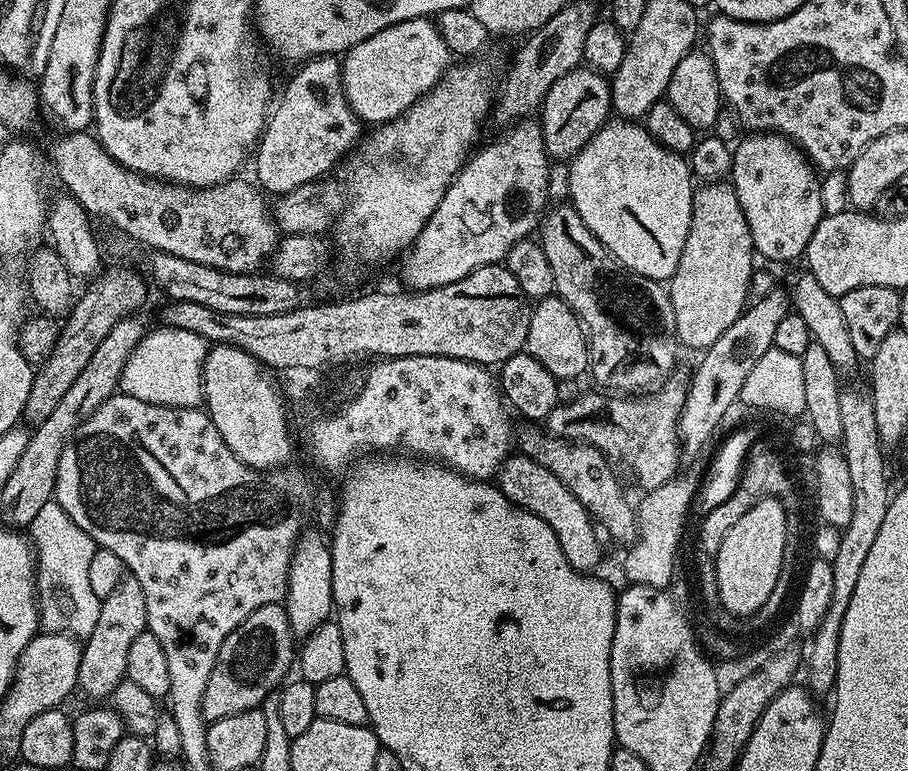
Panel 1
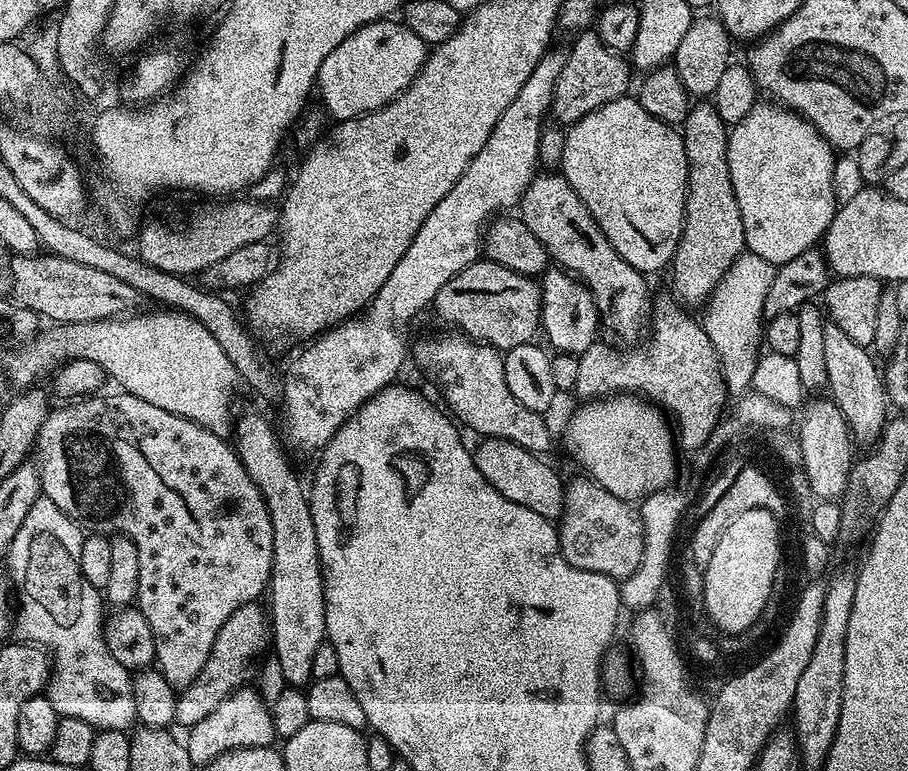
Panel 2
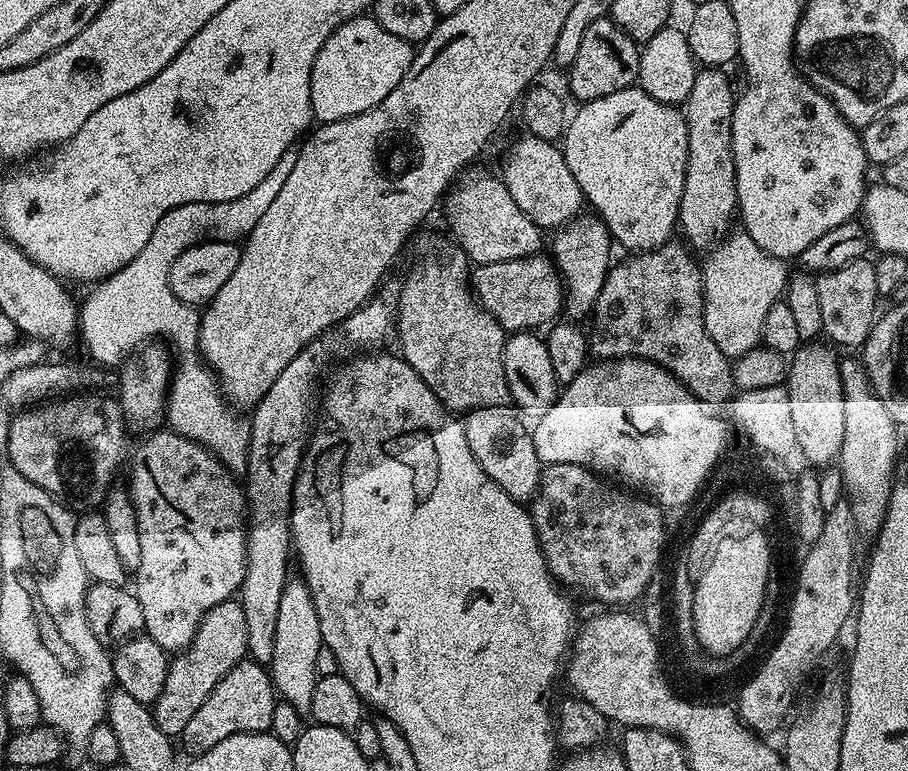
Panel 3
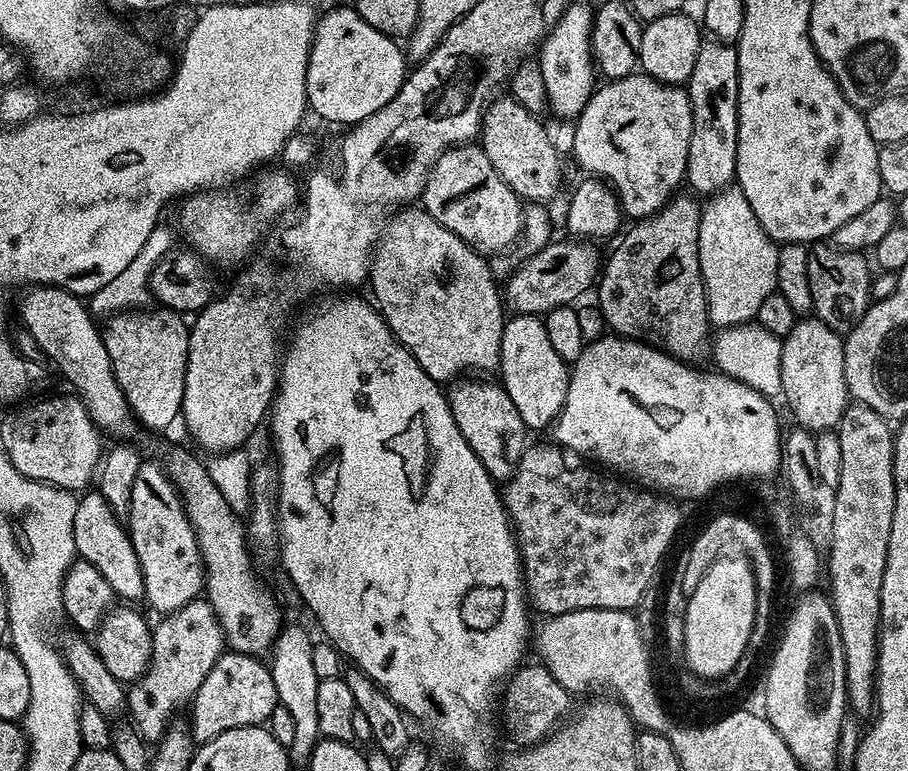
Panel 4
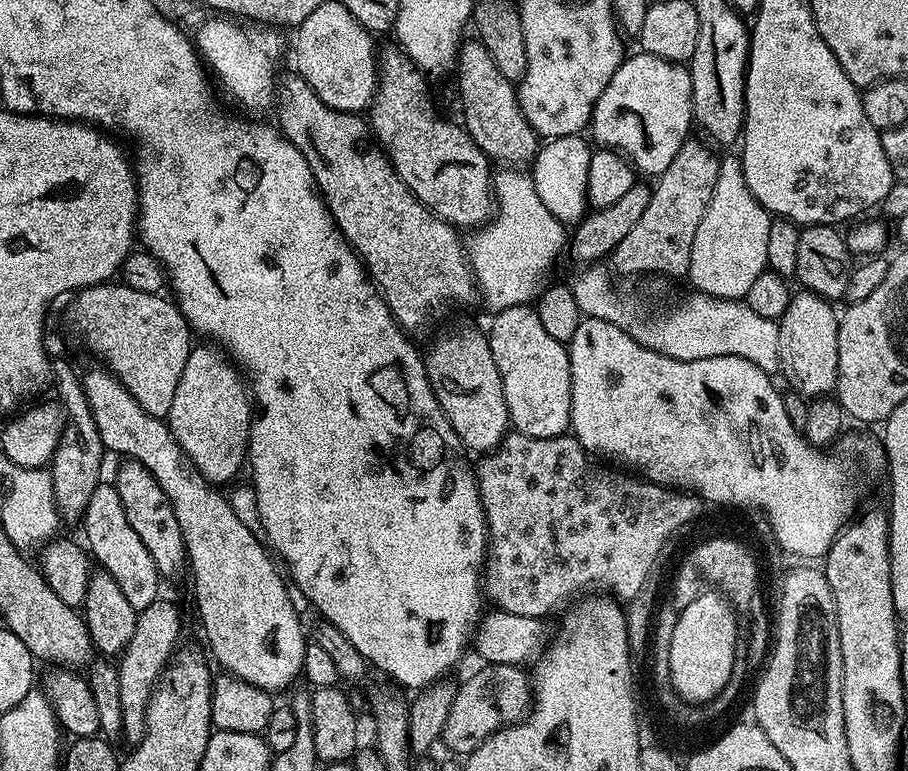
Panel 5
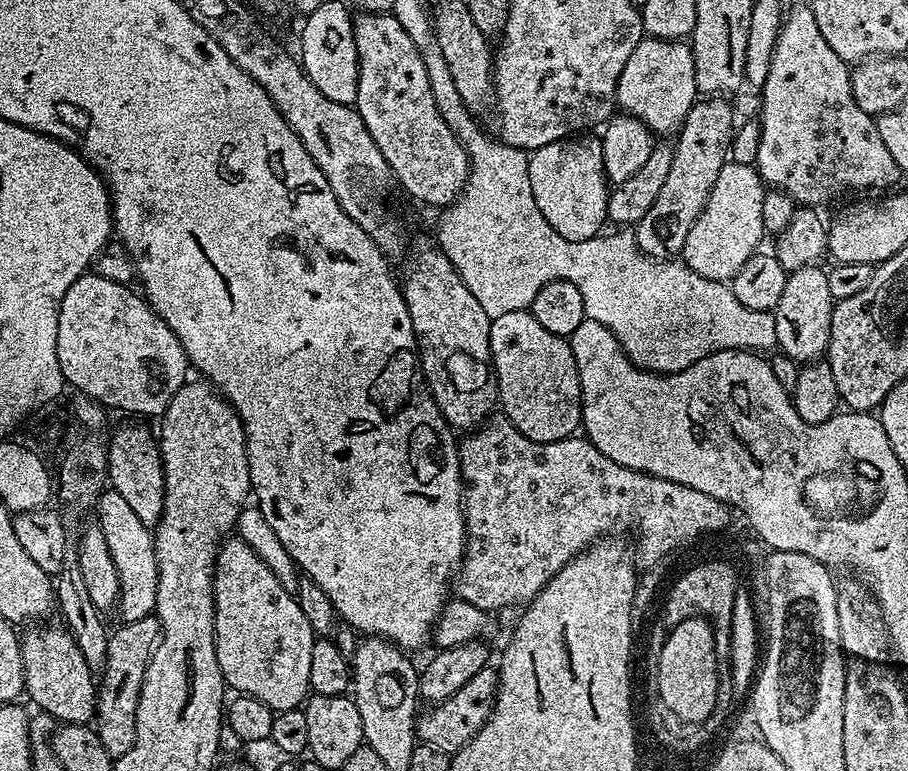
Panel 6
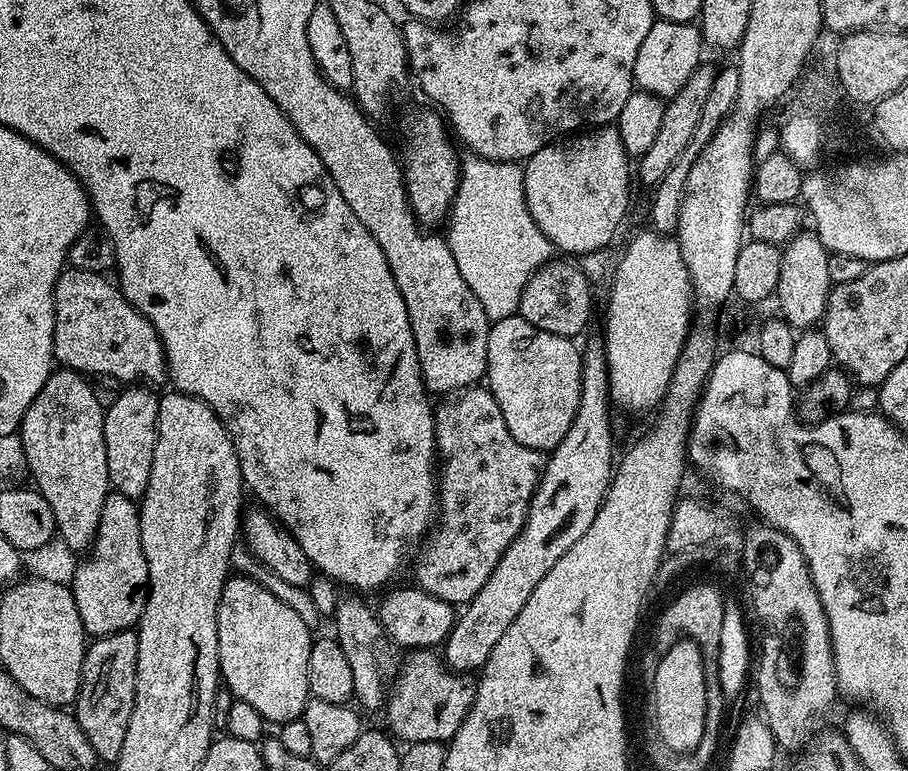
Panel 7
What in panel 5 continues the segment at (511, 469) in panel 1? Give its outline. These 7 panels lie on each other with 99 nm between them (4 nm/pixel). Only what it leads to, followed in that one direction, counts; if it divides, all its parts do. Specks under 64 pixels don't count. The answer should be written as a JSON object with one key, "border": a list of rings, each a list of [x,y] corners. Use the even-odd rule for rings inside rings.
{"border":[[[482,331],[468,332],[461,340],[440,340],[432,348],[432,353],[427,353],[426,367],[428,381],[432,383],[434,394],[438,398],[438,406],[446,414],[454,434],[458,434],[460,443],[469,453],[487,454],[499,448],[504,437],[510,431],[506,394],[502,390],[502,374],[498,370],[498,362],[494,362],[494,354],[488,345],[488,337]]]}

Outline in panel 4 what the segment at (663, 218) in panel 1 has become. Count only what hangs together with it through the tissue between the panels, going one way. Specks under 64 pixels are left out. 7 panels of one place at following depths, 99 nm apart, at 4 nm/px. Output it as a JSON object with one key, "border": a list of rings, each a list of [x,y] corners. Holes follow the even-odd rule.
{"border":[[[645,74],[601,83],[575,117],[574,124],[576,133],[572,136],[572,152],[577,162],[588,171],[585,173],[612,185],[625,217],[652,216],[672,199],[679,189],[676,187],[685,183],[692,133],[692,103],[683,87],[663,84],[661,80]]]}

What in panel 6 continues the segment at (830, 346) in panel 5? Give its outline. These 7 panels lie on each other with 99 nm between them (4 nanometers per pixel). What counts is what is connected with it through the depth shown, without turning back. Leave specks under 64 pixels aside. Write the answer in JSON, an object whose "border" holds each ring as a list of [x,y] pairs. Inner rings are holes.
{"border":[[[807,264],[788,273],[786,286],[782,286],[782,298],[774,309],[776,342],[783,355],[797,362],[819,361],[827,353],[834,305],[827,276],[824,268]]]}

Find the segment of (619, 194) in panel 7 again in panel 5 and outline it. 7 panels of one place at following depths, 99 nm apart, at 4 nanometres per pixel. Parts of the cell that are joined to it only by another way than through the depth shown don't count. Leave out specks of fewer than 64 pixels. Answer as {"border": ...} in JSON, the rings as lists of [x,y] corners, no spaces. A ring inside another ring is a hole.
{"border":[[[572,135],[549,139],[548,144],[536,153],[530,175],[538,190],[538,198],[546,202],[546,210],[554,214],[565,225],[572,226],[584,219],[589,207],[586,194],[586,182],[590,174],[590,158],[593,149],[588,148],[589,141],[583,135]]]}

